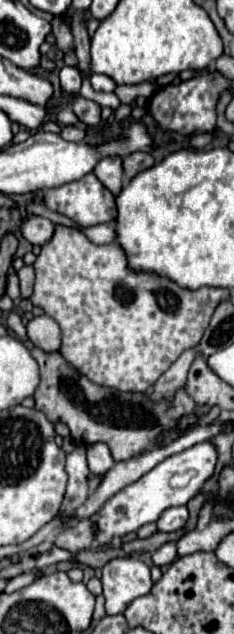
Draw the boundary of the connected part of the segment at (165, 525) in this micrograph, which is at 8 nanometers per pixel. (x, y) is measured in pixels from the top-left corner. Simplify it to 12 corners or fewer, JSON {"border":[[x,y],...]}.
{"border":[[170,507],[158,519],[160,531],[178,531],[188,521],[188,509]]}

